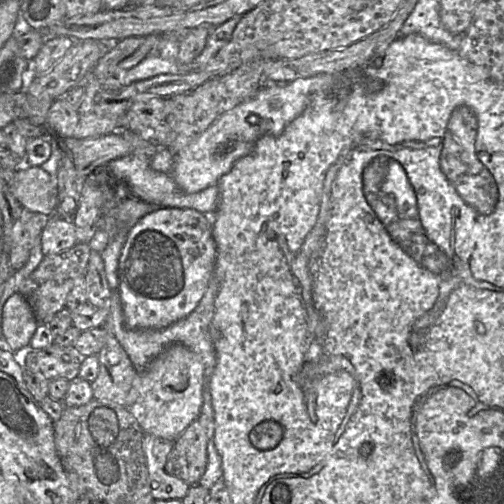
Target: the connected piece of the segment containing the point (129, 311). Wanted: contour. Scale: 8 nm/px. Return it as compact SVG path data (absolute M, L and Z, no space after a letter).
M161 207L142 217L127 232L118 262L117 292L130 330L163 329L188 316L203 298L216 261L212 219L191 208Z

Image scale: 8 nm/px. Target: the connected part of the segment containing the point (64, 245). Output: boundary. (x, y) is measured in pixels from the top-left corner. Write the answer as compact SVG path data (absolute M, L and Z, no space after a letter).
M50 216L41 235L44 256L55 255L74 247L77 243L75 226L57 216Z

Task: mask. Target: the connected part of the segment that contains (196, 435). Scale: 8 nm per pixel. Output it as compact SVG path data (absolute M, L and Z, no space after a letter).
M195 420L174 442L165 470L188 485L199 485L207 468L208 436L202 424Z

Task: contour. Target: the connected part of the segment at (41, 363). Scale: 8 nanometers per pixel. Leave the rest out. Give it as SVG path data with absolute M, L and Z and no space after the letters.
M57 344L15 353L15 360L24 371L41 373L50 380L62 378L71 382L78 378L80 366L86 358L74 346L61 347Z

